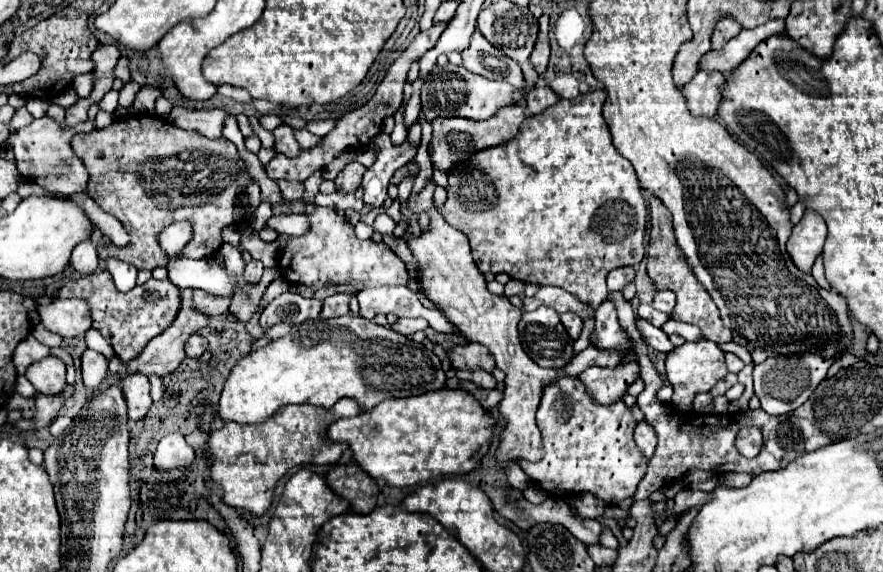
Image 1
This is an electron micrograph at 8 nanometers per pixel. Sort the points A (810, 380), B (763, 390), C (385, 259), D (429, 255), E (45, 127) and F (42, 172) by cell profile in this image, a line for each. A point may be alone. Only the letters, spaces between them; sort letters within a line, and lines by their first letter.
A B
C
D
E F

